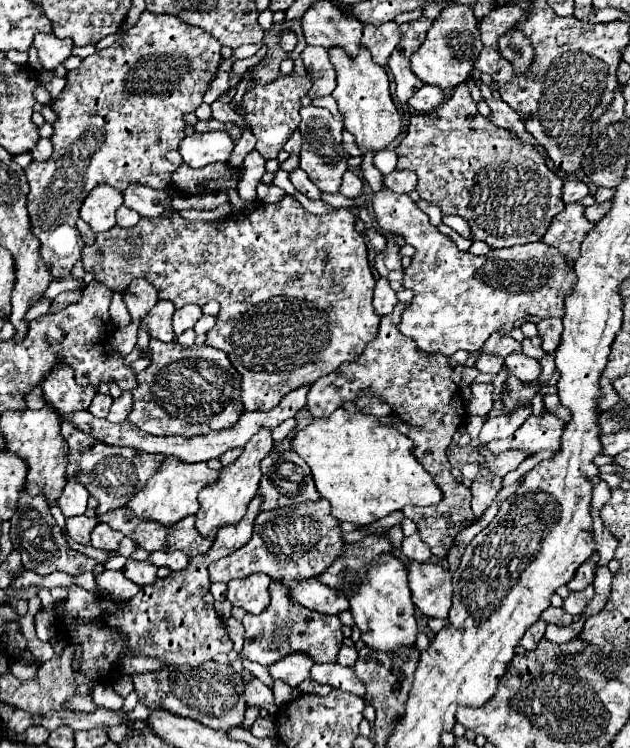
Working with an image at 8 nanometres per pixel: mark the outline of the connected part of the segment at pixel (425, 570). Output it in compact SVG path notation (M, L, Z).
M407 561L411 593L415 605L421 605L421 613L427 617L445 619L451 607L451 573L437 563Z

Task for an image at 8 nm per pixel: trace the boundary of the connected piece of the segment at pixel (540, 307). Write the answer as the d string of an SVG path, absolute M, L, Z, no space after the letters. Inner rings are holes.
M383 187L373 195L373 211L377 217L377 225L383 229L383 233L393 235L397 241L409 243L415 247L415 255L411 265L405 269L405 281L403 287L413 289L415 297L411 301L411 307L403 313L403 321L399 325L401 333L411 337L417 347L425 353L443 353L453 355L459 349L465 351L477 351L483 347L487 337L503 329L505 333L511 333L513 323L517 319L531 319L535 315L539 317L563 317L563 301L573 289L573 271L557 253L557 249L545 245L543 241L529 243L529 245L515 245L507 249L491 249L487 255L473 255L463 253L457 249L457 245L445 237L437 227L429 223L429 217L411 201L405 193L395 193L389 187Z

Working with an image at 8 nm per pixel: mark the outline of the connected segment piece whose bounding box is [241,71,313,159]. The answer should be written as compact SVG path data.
M305 71L305 75L295 75L295 73L281 73L275 81L261 85L255 83L241 101L241 117L245 123L251 125L253 135L257 137L257 151L265 159L275 159L277 153L283 149L285 141L291 137L291 133L299 127L299 109L301 109L301 97L307 95L307 91L313 85L313 73Z

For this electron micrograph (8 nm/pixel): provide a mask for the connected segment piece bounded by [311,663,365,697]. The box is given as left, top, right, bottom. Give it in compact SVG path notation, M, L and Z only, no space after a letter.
M315 663L313 669L311 669L311 679L315 683L327 683L327 685L333 685L341 691L355 693L359 697L365 695L365 687L355 677L351 667L343 667L343 665L337 665L337 663Z

